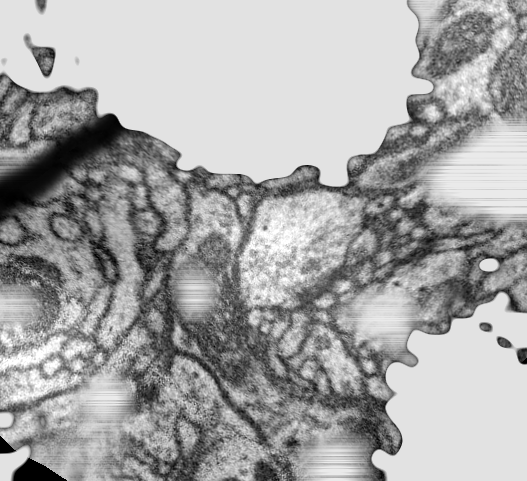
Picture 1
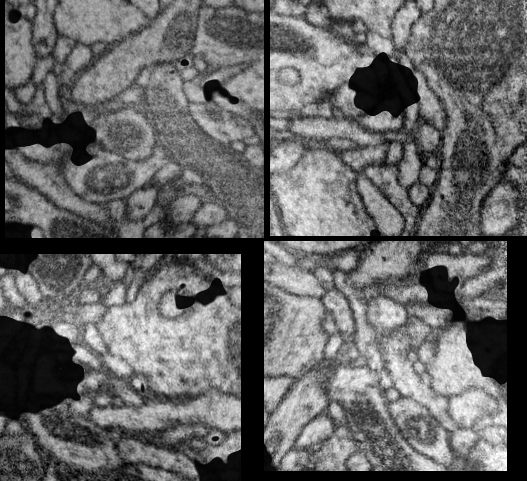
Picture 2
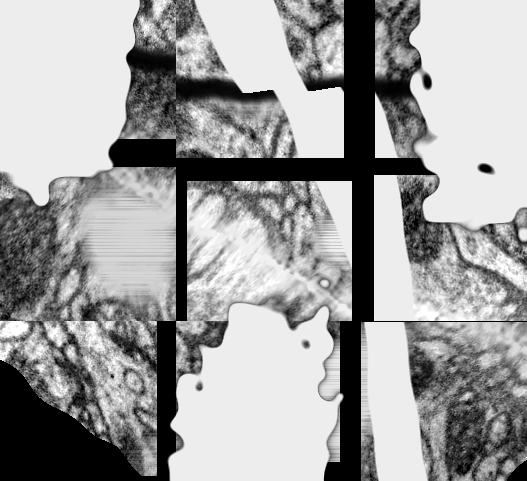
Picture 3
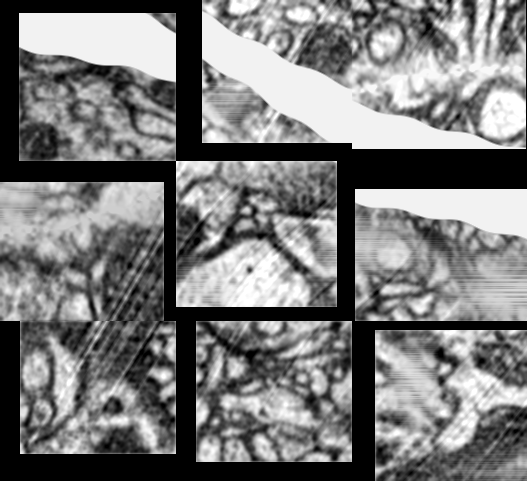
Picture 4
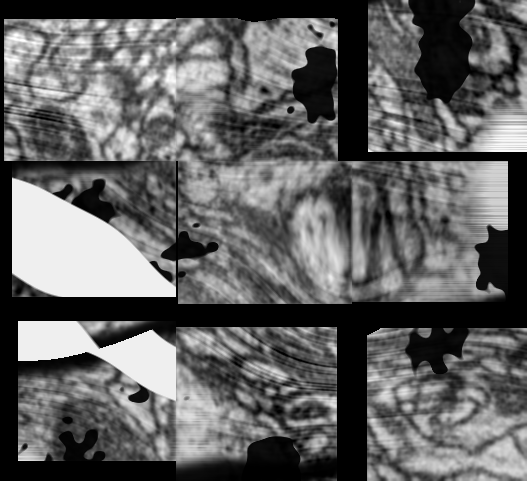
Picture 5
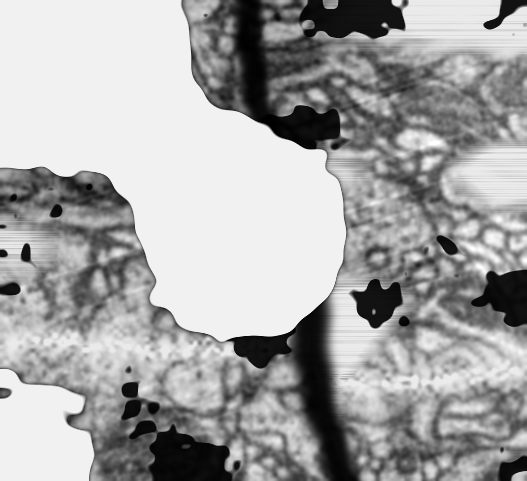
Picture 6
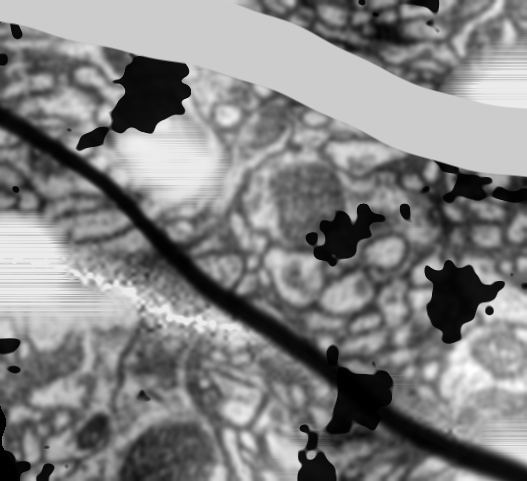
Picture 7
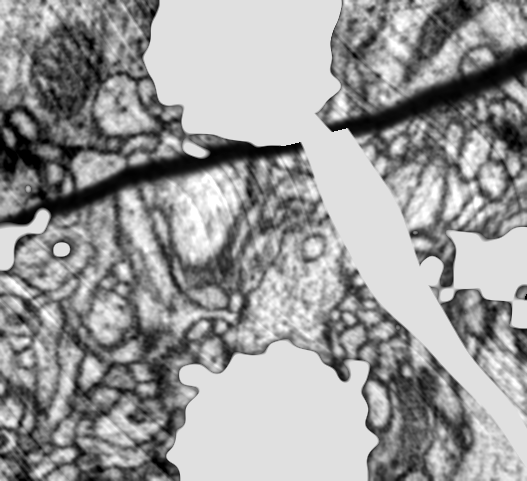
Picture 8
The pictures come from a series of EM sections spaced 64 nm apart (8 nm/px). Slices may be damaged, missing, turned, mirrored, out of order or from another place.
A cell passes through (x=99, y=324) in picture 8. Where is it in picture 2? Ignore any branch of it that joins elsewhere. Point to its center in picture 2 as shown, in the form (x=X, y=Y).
(x=224, y=129)

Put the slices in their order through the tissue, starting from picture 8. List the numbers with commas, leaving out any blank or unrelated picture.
8, 6, 5, 2, 3, 7, 1, 4

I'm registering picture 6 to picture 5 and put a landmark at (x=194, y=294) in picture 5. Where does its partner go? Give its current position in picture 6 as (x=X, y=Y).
(x=15, y=274)

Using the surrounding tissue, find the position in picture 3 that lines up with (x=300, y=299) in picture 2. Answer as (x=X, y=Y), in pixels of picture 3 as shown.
(x=316, y=213)

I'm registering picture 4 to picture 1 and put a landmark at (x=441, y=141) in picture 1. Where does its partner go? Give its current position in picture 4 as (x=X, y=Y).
(x=432, y=379)

